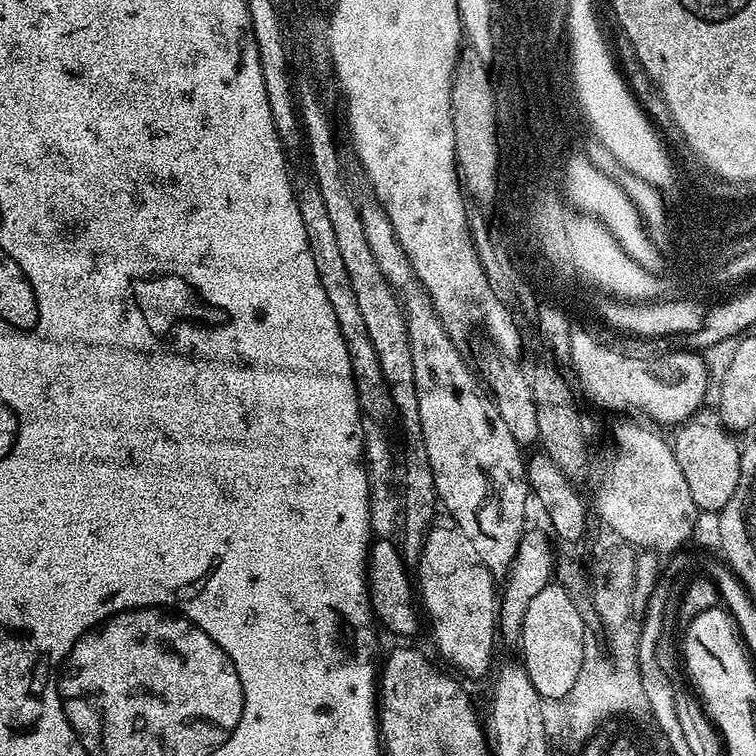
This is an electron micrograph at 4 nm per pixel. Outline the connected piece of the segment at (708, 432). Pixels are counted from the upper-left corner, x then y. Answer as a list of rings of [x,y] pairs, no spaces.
[[[701,410],[690,420],[675,429],[674,449],[683,477],[690,486],[691,497],[701,512],[717,512],[734,498],[734,486],[738,486],[741,445],[731,440],[720,420],[719,411]]]

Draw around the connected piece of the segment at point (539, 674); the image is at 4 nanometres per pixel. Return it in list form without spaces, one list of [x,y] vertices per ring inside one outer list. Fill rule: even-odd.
[[[556,582],[547,584],[526,609],[518,647],[524,651],[522,663],[526,674],[530,682],[534,682],[534,690],[538,690],[540,699],[545,702],[570,694],[570,688],[578,679],[586,641],[584,615],[581,609],[574,606],[567,590]]]

